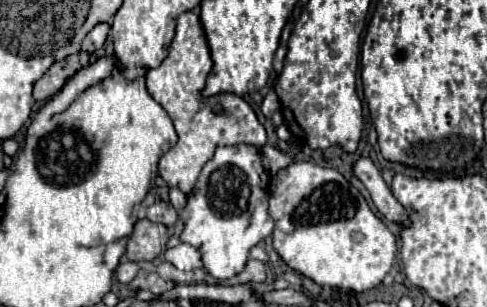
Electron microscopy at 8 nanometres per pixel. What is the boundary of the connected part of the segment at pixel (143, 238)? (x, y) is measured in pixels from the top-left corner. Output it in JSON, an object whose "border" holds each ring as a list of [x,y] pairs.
{"border":[[[142,219],[134,225],[134,231],[128,239],[126,257],[130,261],[152,261],[166,251],[170,237],[172,233],[164,225]]]}

